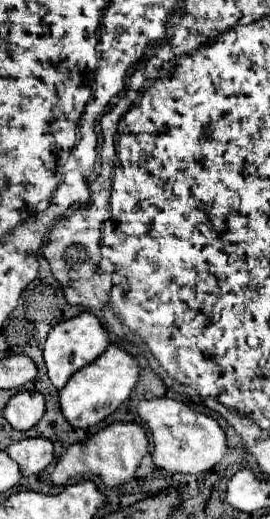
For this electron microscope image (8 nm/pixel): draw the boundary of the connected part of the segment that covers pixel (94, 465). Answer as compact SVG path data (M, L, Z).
M115 422L107 428L103 428L101 432L93 434L85 442L69 446L69 450L57 462L57 466L51 474L51 480L55 486L63 486L71 478L87 476L87 478L99 478L107 490L115 490L115 488L127 484L129 480L133 480L135 470L139 468L143 456L147 454L147 446L149 446L147 434L139 424Z

